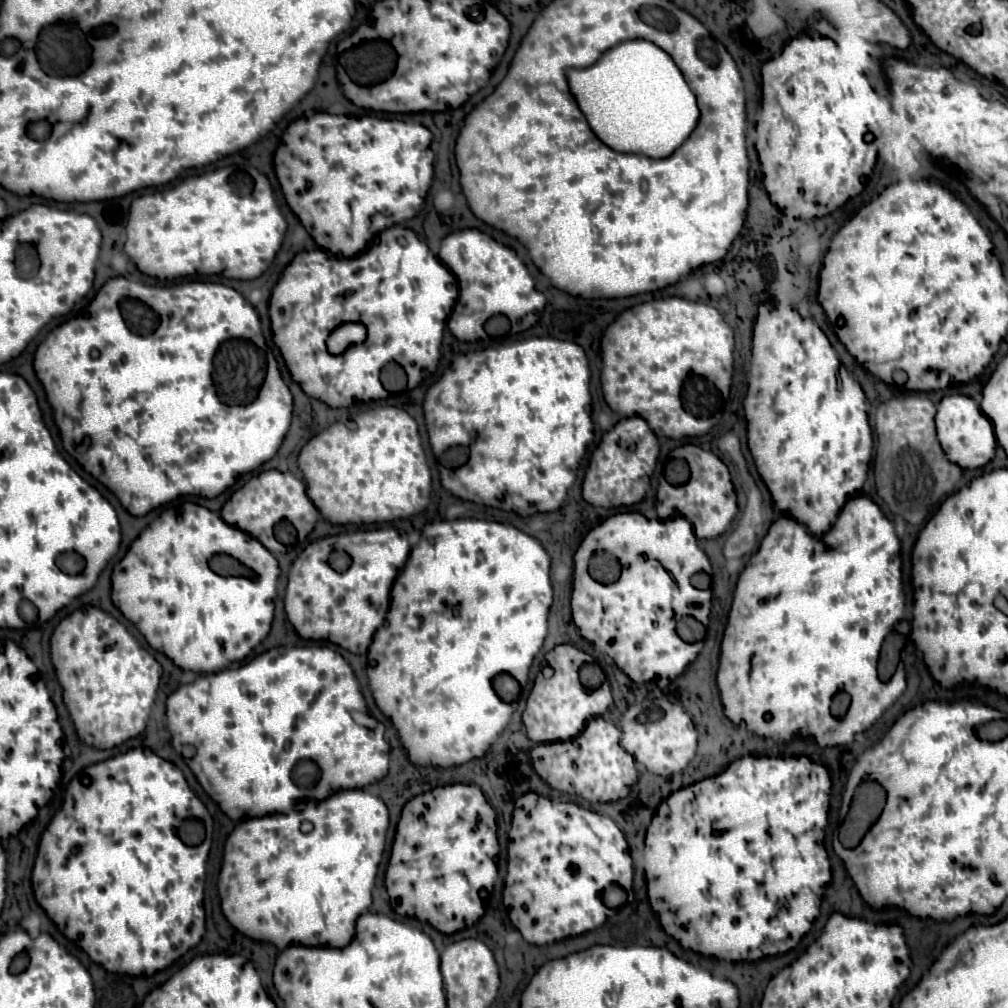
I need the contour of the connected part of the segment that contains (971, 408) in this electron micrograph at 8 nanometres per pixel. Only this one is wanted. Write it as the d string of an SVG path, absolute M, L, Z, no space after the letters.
M944 396L942 402L938 404L938 414L936 414L936 436L942 446L944 456L960 466L962 470L972 470L988 464L994 456L996 450L996 438L994 438L994 428L992 422L980 412L978 404L968 398L968 396Z

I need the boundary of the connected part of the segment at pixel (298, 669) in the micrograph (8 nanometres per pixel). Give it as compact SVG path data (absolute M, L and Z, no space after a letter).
M328 646L288 648L288 650L272 648L272 650L262 652L260 656L256 656L254 660L250 660L248 664L244 664L240 668L222 670L222 672L206 674L206 676L198 676L194 680L194 684L180 686L166 700L166 720L168 720L168 732L172 736L174 750L180 752L180 754L182 754L184 746L192 746L196 750L194 756L192 758L184 758L184 762L194 772L194 776L200 782L200 786L204 788L204 792L214 802L218 802L220 810L234 822L248 820L248 818L256 818L256 816L266 816L266 814L288 814L302 800L324 800L330 794L334 794L336 790L362 788L362 786L368 786L368 784L380 780L382 776L386 776L386 772L388 772L388 752L390 752L390 746L388 746L388 742L384 737L384 725L378 724L373 730L368 730L364 726L358 726L350 718L350 710L366 710L364 698L360 694L358 682L354 678L352 668L348 666L348 662L338 652L330 650Z

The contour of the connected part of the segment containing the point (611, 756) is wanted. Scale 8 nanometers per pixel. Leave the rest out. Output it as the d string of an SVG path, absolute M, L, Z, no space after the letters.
M604 718L590 720L574 740L536 744L530 750L530 758L536 774L552 788L580 794L582 798L592 802L620 800L636 782L634 758L624 748L620 748L618 728Z

